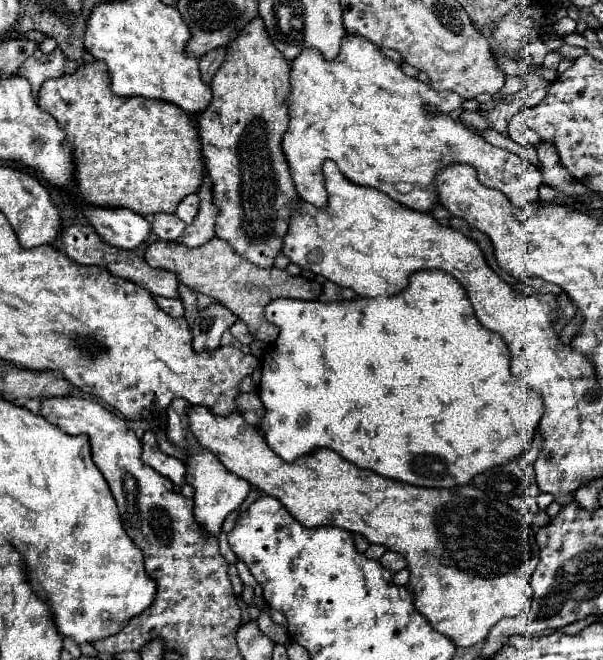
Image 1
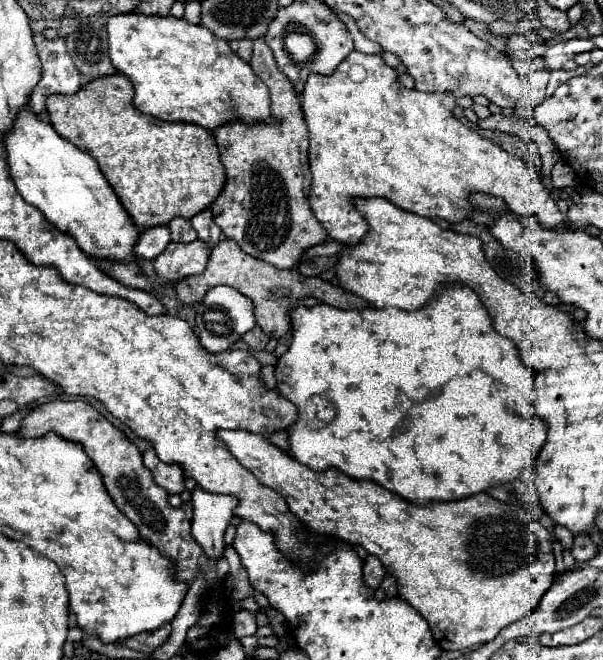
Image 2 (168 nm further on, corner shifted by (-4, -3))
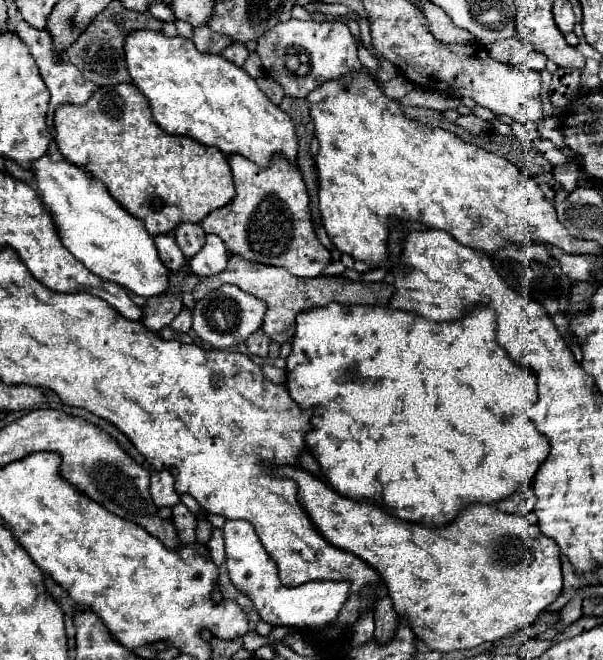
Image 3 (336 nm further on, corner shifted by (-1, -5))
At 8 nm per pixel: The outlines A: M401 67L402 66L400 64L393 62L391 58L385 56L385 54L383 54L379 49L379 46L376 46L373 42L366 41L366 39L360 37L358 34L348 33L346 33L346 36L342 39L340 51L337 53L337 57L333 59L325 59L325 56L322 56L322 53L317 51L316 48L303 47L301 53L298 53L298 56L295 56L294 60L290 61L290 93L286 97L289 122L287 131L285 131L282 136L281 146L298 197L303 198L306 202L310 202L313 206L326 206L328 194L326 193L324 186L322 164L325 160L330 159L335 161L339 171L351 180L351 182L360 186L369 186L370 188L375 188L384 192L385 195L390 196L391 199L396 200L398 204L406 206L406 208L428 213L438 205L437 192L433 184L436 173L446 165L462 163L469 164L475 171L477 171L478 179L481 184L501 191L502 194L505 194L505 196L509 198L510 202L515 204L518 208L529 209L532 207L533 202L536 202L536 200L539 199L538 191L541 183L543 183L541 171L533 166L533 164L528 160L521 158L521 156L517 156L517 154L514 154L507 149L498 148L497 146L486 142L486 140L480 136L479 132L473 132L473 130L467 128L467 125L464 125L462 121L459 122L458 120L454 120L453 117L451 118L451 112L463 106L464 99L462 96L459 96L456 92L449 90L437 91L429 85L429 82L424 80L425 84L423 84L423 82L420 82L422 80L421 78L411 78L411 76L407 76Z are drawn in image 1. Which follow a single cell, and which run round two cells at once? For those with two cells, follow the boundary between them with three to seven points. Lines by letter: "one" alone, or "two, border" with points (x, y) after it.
A: one

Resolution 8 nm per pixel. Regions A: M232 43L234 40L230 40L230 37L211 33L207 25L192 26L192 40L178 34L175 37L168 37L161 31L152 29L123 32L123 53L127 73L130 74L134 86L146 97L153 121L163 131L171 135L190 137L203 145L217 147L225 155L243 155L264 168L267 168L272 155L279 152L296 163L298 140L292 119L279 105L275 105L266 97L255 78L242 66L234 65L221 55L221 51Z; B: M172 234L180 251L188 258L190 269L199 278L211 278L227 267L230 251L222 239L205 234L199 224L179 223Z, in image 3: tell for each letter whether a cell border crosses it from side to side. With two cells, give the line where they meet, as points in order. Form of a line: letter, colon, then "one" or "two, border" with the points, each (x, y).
A: two, border (190, 40), (199, 50), (220, 53)
B: two, border (205, 234), (202, 246), (188, 259)

